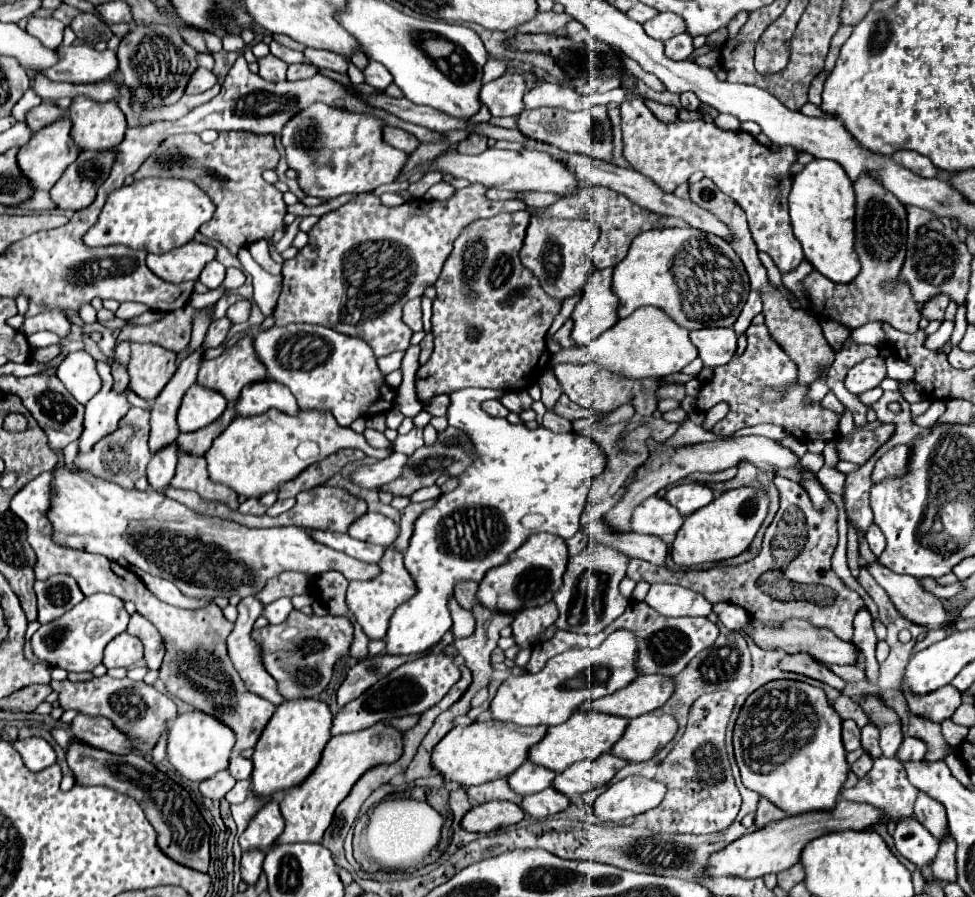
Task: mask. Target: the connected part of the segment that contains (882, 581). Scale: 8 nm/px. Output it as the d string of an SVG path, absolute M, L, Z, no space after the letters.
M878 558L866 566L872 578L888 592L890 600L896 604L902 616L906 616L916 624L924 624L928 628L940 628L952 624L952 620L948 620L942 608L940 598L936 598L930 592L924 592L924 588L916 578L888 570L878 562Z

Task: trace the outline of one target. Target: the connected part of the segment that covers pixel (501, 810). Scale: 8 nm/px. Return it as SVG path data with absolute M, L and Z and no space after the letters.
M488 802L488 804L480 804L474 806L460 822L460 826L464 826L464 830L468 832L494 832L506 826L514 826L524 818L522 808L518 808L512 802Z

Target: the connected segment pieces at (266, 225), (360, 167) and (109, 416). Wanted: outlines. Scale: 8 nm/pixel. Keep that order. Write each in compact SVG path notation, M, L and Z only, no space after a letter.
M220 132L218 140L204 144L196 134L168 136L156 154L136 170L134 178L142 180L148 176L160 178L188 178L196 182L214 202L216 210L210 222L200 228L200 234L218 240L234 256L238 250L248 248L256 240L270 240L276 230L284 230L286 204L282 192L268 184L262 174L264 170L276 168L280 162L278 148L272 136L256 136L250 132Z
M322 102L298 112L282 128L282 144L286 148L288 166L298 170L298 184L308 196L324 200L340 194L372 192L380 184L390 184L402 172L408 154L396 150L382 140L382 122L366 114L350 114L330 108Z
M96 362L98 374L102 378L100 392L86 404L86 418L84 418L84 432L80 436L78 454L86 454L100 442L100 438L106 438L106 434L112 434L118 428L120 418L128 412L126 392L116 394L112 390L112 376L110 376L110 364L108 362Z

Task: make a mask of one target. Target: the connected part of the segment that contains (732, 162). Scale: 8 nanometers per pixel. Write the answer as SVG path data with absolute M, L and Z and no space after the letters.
M641 96L624 102L620 112L624 158L632 168L654 180L656 186L666 192L674 192L690 178L692 172L704 172L706 178L744 208L758 250L770 254L782 272L800 264L804 254L800 242L792 234L786 202L792 186L790 166L796 162L796 148L782 146L778 150L770 150L748 132L722 130L706 120L660 124Z

